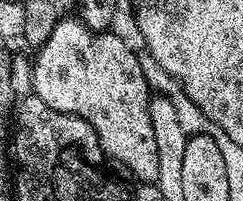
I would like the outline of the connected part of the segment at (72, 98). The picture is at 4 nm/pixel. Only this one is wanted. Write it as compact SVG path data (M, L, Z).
M65 19L57 23L54 31L50 31L50 39L46 39L35 53L31 89L34 96L42 99L46 107L54 107L54 111L73 113L86 119L86 123L94 127L105 153L117 166L125 165L120 167L127 170L137 181L155 182L158 175L158 143L154 143L154 126L150 123L148 110L148 77L140 66L138 53L135 53L116 31L95 33L78 19Z

